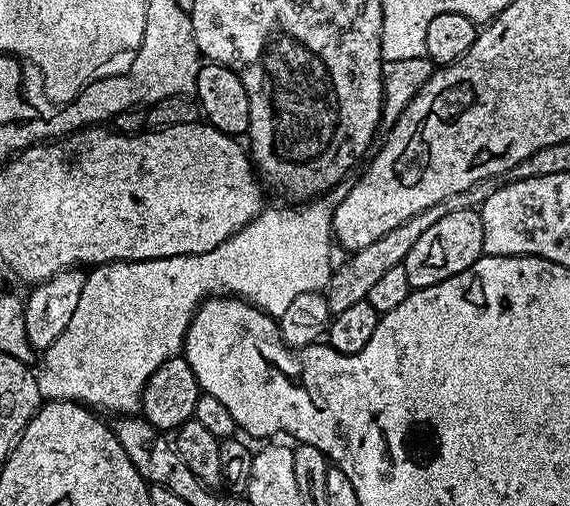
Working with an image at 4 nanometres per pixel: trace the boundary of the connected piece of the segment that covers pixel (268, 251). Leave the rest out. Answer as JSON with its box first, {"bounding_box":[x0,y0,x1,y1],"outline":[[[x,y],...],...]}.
{"bounding_box":[37,186,348,414],"outline":[[[338,186],[330,188],[328,192],[321,193],[320,196],[304,206],[297,206],[301,208],[262,207],[260,214],[251,222],[247,222],[247,226],[243,226],[243,230],[239,230],[231,238],[227,238],[227,242],[219,242],[219,246],[215,246],[215,250],[207,250],[207,254],[173,256],[169,260],[117,260],[113,264],[96,265],[86,275],[83,294],[79,294],[79,306],[75,306],[75,314],[71,314],[71,322],[67,322],[67,330],[63,330],[63,334],[59,334],[59,338],[50,348],[44,349],[45,369],[37,376],[37,385],[42,401],[75,400],[86,406],[92,406],[94,409],[106,408],[107,411],[113,412],[112,414],[136,413],[141,407],[141,395],[151,378],[151,374],[155,374],[155,370],[159,370],[159,366],[163,366],[163,362],[167,362],[172,356],[178,355],[182,351],[189,323],[193,321],[197,309],[206,300],[224,295],[240,298],[247,301],[248,304],[255,305],[260,312],[266,312],[269,316],[279,318],[283,314],[283,310],[287,310],[287,306],[291,306],[291,302],[295,302],[295,298],[299,298],[299,294],[311,294],[324,290],[329,285],[329,279],[335,267],[335,259],[333,260],[333,248],[335,249],[333,212],[339,206],[339,202],[343,202],[343,198],[347,198],[348,193],[348,187]]]}

